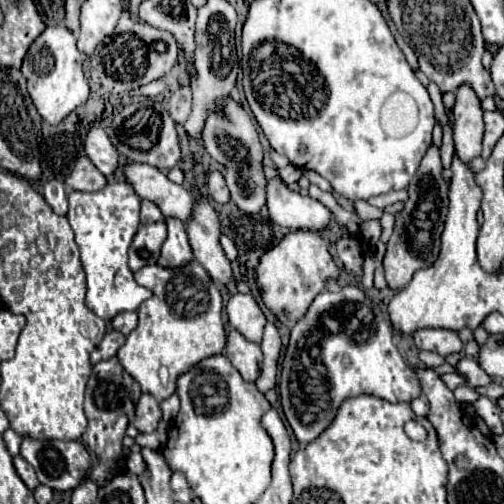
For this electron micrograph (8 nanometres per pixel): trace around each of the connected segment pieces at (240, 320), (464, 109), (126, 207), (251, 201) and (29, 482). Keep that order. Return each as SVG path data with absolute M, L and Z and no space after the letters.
M235 293L227 301L227 315L229 325L235 327L243 337L249 341L259 343L265 327L265 315L259 309L257 301L249 293Z
M461 85L455 93L455 151L461 161L471 161L481 155L481 139L483 139L483 109L481 99L469 85Z
M125 181L107 183L101 191L69 193L67 219L75 233L75 243L81 251L81 263L87 275L85 305L101 319L109 321L119 311L135 311L153 293L133 279L127 265L127 249L139 227L139 197Z
M237 105L233 113L209 113L201 131L201 139L205 143L207 153L227 169L225 181L231 191L231 201L235 201L235 205L245 213L259 213L259 209L265 205L267 179L261 171L263 149L249 113L243 113L241 105Z
M15 455L15 457L13 457L13 463L15 463L15 469L17 469L19 477L23 479L23 483L33 491L33 489L39 485L39 481L37 481L37 477L35 477L35 469L33 469L21 455Z

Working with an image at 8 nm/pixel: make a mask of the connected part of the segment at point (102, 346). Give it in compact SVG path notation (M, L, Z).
M111 329L105 333L105 337L101 339L101 343L93 349L91 353L91 363L97 363L97 361L103 361L103 359L109 359L109 357L115 357L117 349L123 345L125 341L125 335Z

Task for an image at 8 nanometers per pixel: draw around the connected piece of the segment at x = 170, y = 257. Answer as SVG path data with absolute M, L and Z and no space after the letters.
M165 217L165 225L167 225L167 239L161 245L161 257L157 263L163 267L185 265L185 261L193 259L193 251L187 241L185 225L175 217Z

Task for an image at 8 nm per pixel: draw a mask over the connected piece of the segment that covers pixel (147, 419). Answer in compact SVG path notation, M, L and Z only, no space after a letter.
M143 393L137 401L137 407L135 407L135 419L133 419L133 425L137 427L139 433L151 433L157 429L157 423L161 419L161 409L159 409L159 401L149 395L149 393Z

